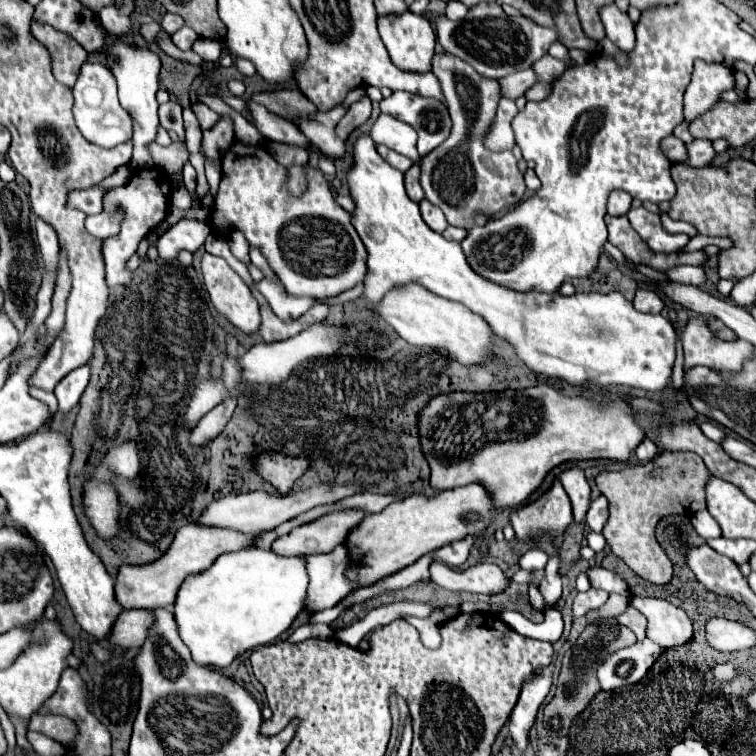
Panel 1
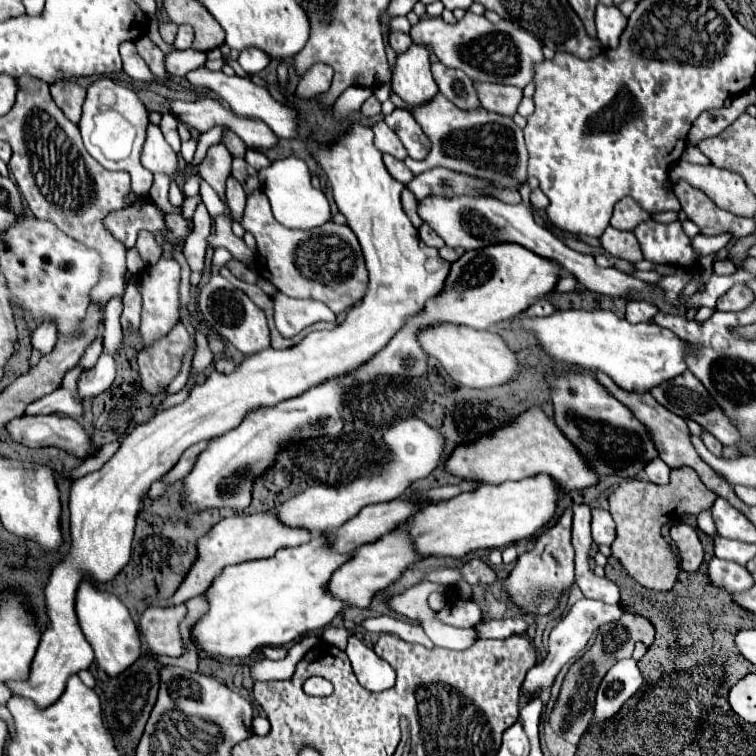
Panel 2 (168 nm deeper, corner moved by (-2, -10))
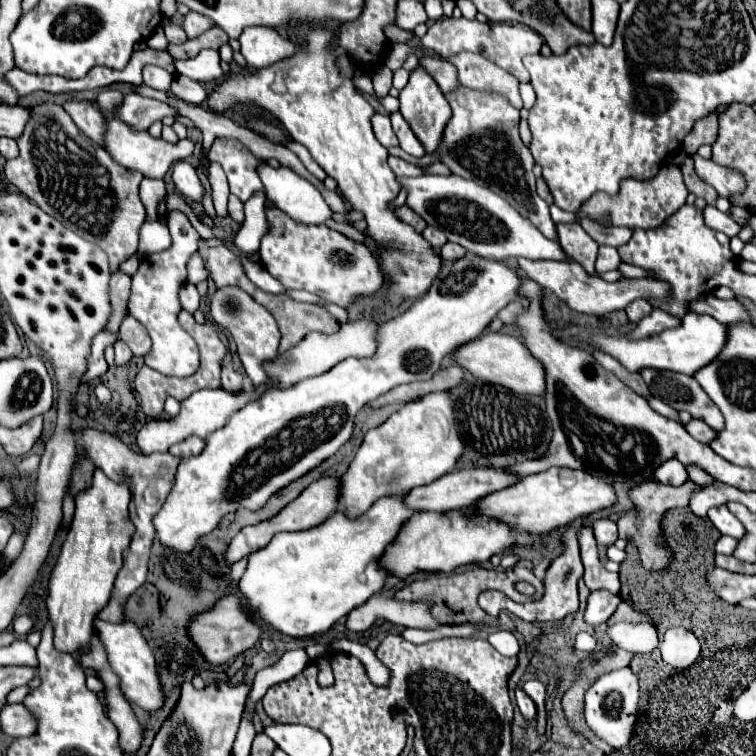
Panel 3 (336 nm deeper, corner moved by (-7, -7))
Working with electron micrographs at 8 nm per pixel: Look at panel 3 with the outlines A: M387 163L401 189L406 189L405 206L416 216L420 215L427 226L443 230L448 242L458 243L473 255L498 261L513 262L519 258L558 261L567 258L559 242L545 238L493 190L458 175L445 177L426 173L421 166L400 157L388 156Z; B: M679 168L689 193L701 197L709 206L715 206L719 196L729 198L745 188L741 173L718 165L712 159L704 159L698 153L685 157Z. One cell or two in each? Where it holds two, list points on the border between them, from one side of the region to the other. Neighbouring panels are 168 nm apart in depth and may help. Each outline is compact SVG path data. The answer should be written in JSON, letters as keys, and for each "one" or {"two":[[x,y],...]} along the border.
{"A":{"two":[[425,172],[417,176],[398,176],[396,178]]},"B":{"two":[[691,156],[695,174],[719,195]]}}

